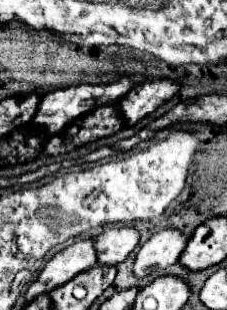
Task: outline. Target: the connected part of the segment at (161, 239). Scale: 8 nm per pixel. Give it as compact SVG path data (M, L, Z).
M163 228L155 232L137 252L133 272L135 276L147 276L175 264L181 250L187 246L187 236L179 228Z

